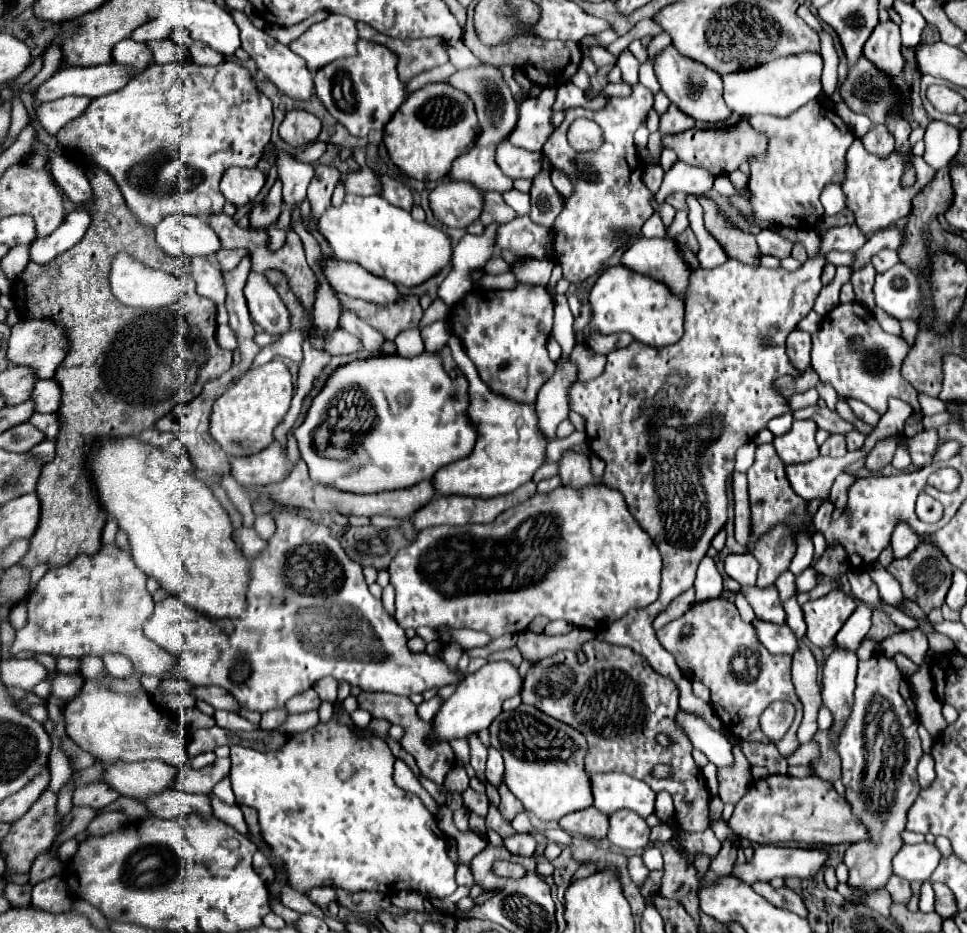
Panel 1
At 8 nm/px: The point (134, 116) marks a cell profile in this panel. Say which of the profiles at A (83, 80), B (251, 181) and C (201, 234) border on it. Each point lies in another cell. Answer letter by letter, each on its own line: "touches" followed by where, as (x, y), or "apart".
A: touches (116, 90)
B: touches (224, 172)
C: touches (180, 213)

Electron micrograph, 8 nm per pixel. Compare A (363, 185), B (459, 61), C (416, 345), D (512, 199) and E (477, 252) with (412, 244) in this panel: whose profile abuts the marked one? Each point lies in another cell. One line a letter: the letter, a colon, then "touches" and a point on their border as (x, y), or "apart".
A: touches (361, 195)
B: apart
C: apart
D: apart
E: touches (452, 254)

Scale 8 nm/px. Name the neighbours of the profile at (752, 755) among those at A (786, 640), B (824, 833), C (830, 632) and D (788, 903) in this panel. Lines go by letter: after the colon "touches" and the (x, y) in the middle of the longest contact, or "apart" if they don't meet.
A: apart
B: touches (778, 773)
C: apart
D: apart

